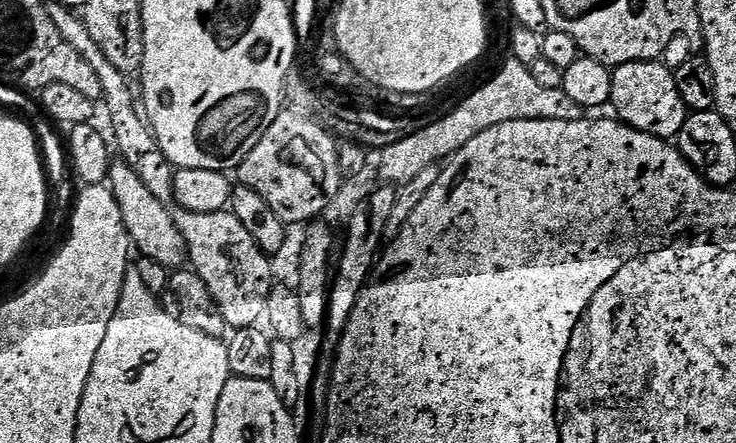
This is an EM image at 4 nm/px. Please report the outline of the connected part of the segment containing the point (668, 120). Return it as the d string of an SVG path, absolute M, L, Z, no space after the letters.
M635 60L629 64L621 64L612 74L612 103L615 115L625 124L632 128L637 128L640 132L645 132L651 136L661 138L673 138L680 136L684 130L684 124L690 115L688 103L684 100L684 95L680 93L680 81L677 73L671 72L664 65L664 62L655 60Z

